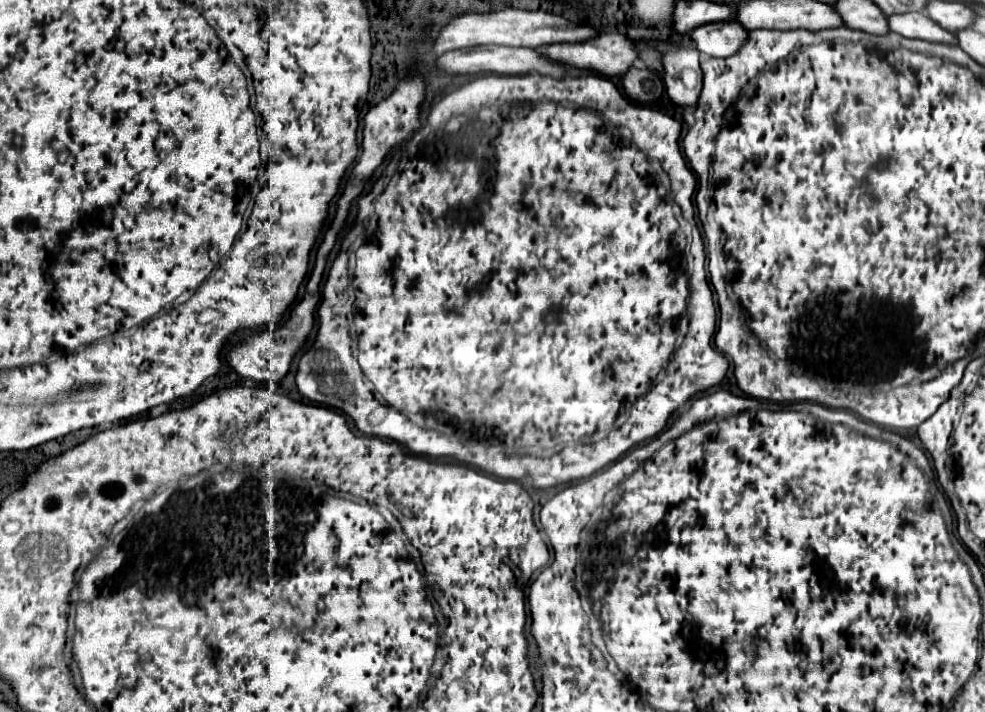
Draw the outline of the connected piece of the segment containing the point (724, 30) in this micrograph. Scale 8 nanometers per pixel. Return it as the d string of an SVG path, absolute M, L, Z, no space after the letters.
M737 21L707 23L691 33L699 51L711 57L731 57L749 39L749 31Z

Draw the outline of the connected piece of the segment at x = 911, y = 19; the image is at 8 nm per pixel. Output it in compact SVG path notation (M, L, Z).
M913 11L905 15L891 15L889 17L891 31L911 37L911 39L923 39L931 43L943 43L943 45L957 45L957 37L945 29L941 29L927 13Z

